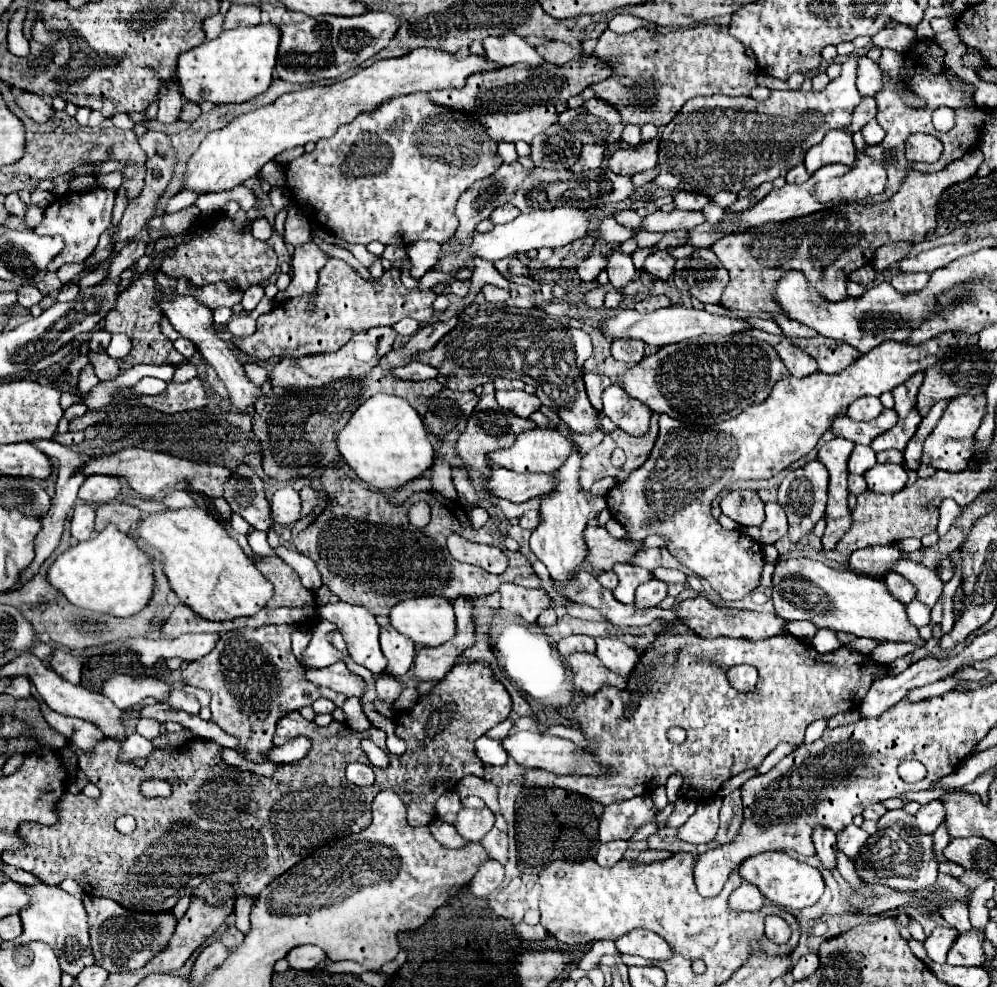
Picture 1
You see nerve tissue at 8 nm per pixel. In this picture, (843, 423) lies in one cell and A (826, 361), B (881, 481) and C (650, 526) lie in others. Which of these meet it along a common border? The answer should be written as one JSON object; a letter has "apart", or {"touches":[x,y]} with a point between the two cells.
{"A":"apart","B":"apart","C":{"touches":[836,419]}}

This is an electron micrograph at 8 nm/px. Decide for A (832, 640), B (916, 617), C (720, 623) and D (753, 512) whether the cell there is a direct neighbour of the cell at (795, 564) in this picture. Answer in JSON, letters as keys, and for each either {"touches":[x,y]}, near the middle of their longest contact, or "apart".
{"A":{"touches":[828,629]},"B":{"touches":[909,620]},"C":{"touches":[782,617]},"D":"apart"}

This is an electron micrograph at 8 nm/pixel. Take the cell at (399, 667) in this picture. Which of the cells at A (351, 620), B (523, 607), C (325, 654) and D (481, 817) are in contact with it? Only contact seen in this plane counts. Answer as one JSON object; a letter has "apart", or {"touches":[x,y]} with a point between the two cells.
{"A":{"touches":[381,650]},"B":"apart","C":"apart","D":"apart"}

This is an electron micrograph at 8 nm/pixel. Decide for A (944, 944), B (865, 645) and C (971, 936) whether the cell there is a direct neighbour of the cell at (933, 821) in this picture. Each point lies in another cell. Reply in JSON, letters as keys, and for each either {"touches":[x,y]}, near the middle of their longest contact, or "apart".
{"A":"apart","B":"apart","C":"apart"}

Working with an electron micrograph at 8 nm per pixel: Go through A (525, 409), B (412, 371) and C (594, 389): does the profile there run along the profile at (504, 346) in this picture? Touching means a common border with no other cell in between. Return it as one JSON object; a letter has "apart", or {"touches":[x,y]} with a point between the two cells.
{"A":{"touches":[538,398]},"B":{"touches":[428,364]},"C":{"touches":[587,394]}}

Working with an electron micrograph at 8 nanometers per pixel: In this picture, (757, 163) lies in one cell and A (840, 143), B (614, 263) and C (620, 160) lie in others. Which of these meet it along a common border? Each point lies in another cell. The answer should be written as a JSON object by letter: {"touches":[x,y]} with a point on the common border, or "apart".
{"A":{"touches":[821,140]},"B":"apart","C":{"touches":[657,152]}}

